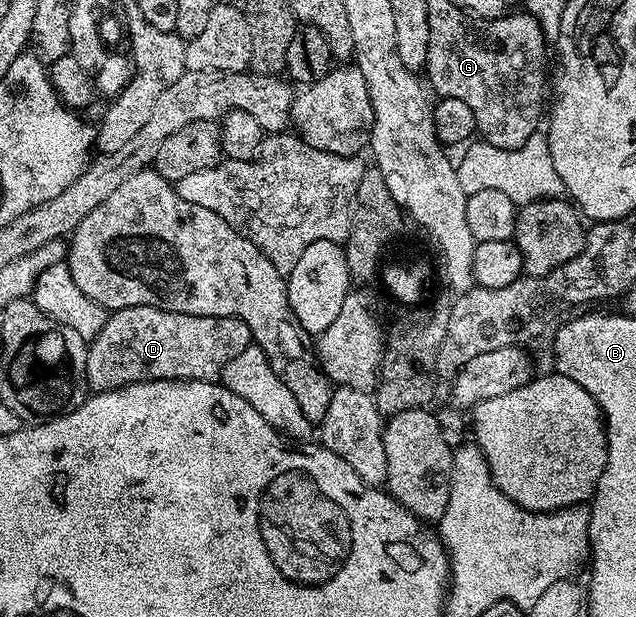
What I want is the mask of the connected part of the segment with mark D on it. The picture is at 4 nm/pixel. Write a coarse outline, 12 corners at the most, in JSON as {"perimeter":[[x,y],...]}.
{"perimeter":[[132,305],[89,340],[86,386],[214,381],[252,340],[236,317]]}

